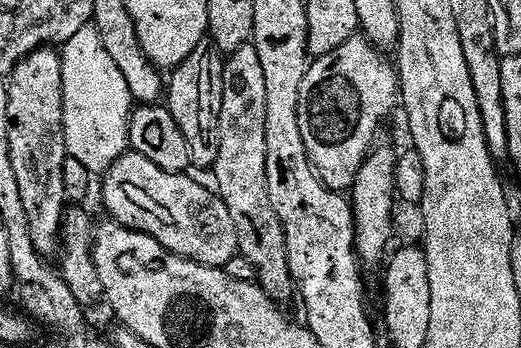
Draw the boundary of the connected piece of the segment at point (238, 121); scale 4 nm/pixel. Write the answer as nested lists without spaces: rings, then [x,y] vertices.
[[[252,42],[231,53],[224,66],[220,154],[214,165],[215,172],[215,187],[226,202],[226,210],[230,210],[230,218],[234,218],[234,230],[238,230],[239,255],[254,262],[258,283],[265,294],[277,304],[287,305],[287,300],[294,296],[294,277],[288,261],[286,230],[278,218],[278,210],[274,210],[274,202],[270,202],[270,186],[266,178],[266,73],[262,70],[262,58],[258,58],[258,50]]]

